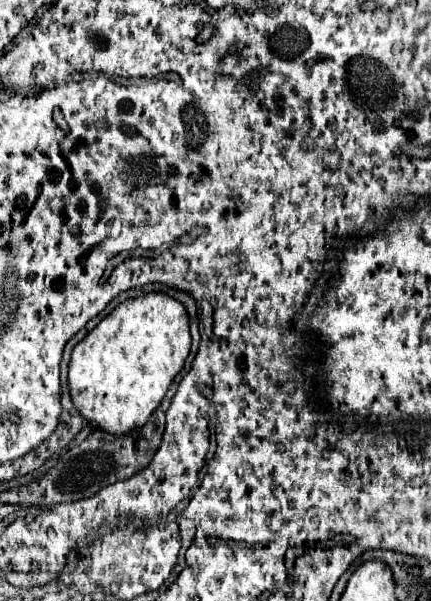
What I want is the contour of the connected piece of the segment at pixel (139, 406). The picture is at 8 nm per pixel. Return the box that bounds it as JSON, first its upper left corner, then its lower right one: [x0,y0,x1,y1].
[67,292,191,436]

